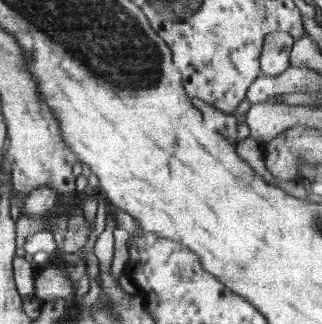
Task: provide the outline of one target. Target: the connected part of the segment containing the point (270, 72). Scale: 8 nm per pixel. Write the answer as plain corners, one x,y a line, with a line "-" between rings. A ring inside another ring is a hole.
281,31
266,36
264,50
262,51
262,74
265,76
278,76
291,67
291,33

